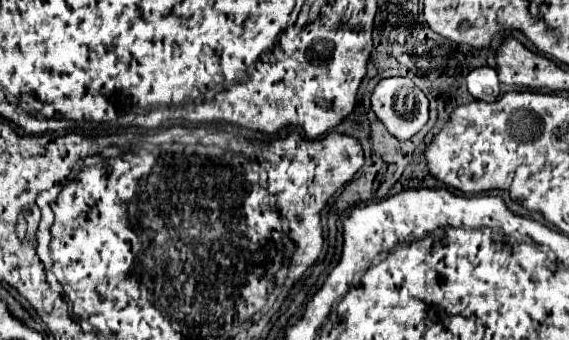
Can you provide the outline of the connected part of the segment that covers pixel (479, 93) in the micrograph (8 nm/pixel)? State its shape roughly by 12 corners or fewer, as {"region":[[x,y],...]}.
{"region":[[471,70],[467,88],[475,100],[495,102],[501,94],[497,70]]}

